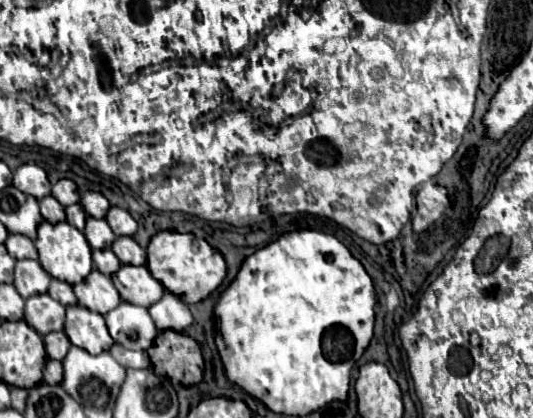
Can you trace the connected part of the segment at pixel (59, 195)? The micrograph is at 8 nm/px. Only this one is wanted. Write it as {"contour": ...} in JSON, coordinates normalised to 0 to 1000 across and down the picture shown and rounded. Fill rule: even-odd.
{"contour":[[[109,431],[98,445],[98,469],[116,488],[116,493],[131,493],[131,488],[146,488],[150,483],[150,464],[146,450],[135,431]]]}

